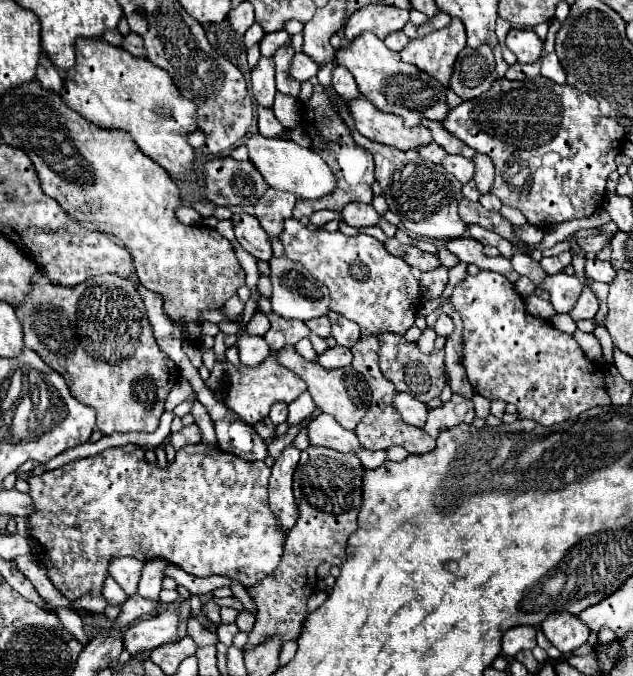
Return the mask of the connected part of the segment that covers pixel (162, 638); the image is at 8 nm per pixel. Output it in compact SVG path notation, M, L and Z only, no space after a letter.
M166 610L160 616L150 616L138 620L124 632L124 650L132 656L136 654L150 654L154 648L168 644L176 638L178 632L178 612Z

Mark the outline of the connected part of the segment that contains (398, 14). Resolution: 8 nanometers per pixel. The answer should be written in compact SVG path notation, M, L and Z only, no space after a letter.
M374 4L374 6L362 8L360 12L354 12L348 18L344 32L346 32L348 40L354 40L364 30L374 32L380 40L384 40L390 32L402 30L406 26L406 22L408 22L408 12L386 6L386 4Z

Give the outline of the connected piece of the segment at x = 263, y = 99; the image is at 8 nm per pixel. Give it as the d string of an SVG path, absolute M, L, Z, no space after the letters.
M262 56L258 64L252 68L252 94L260 106L270 108L274 104L274 60Z

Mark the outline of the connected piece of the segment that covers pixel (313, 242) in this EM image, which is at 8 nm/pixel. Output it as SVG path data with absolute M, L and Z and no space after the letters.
M288 218L284 232L280 234L284 254L290 260L298 260L330 290L330 310L356 322L362 336L370 334L404 334L414 326L416 312L420 308L418 280L410 274L410 266L386 252L384 244L372 236L356 234L352 238L342 232L326 232L322 228L310 228L302 222Z

